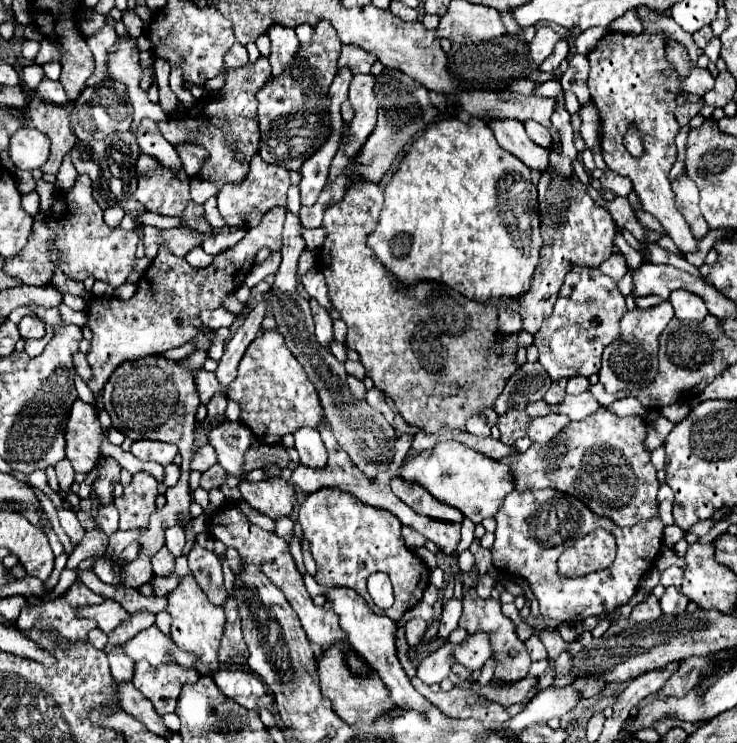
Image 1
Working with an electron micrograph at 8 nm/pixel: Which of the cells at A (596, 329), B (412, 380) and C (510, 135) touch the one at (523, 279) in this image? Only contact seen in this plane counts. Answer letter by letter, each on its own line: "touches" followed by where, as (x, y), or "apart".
A: apart
B: touches (392, 276)
C: touches (504, 148)

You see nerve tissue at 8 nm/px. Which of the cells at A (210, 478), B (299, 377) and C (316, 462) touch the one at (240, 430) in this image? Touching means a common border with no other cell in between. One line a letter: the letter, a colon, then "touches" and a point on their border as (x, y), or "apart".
A: touches (222, 467)
B: touches (247, 427)
C: apart

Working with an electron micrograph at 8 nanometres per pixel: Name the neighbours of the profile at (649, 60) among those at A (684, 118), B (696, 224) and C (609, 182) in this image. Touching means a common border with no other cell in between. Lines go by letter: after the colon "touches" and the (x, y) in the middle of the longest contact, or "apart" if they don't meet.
A: touches (675, 117)
B: touches (681, 214)
C: touches (622, 175)

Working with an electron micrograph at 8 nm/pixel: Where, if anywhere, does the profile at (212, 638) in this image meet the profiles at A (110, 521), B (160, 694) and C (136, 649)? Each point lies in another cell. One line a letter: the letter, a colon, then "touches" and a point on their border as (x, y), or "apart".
A: apart
B: touches (197, 670)
C: touches (183, 650)

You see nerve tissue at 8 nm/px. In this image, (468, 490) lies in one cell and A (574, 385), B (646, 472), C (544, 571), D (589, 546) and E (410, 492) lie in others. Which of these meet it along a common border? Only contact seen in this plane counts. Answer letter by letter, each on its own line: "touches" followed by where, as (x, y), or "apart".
A: apart
B: touches (511, 471)
C: touches (503, 501)
D: apart
E: touches (433, 494)

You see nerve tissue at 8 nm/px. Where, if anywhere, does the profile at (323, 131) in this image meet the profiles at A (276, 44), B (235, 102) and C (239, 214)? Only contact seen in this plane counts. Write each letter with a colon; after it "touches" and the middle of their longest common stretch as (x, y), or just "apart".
A: touches (287, 63)
B: touches (256, 110)
C: touches (272, 164)

